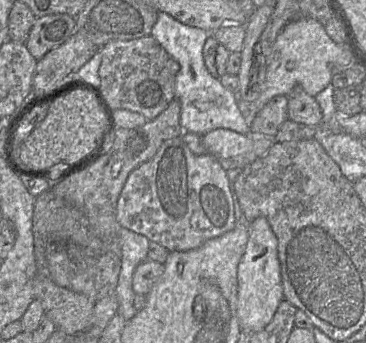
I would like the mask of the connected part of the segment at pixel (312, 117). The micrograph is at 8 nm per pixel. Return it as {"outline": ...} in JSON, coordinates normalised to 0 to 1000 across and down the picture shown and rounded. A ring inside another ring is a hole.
{"outline":[[[806,251],[784,277],[787,347],[866,370],[880,356],[880,324],[861,283],[839,274],[822,251]]]}

